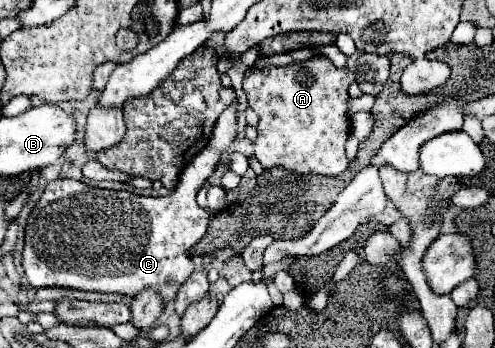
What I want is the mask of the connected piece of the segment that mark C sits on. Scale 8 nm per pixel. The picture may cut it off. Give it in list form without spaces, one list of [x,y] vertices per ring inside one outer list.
[[[238,97],[216,119],[208,145],[190,161],[190,165],[180,175],[176,189],[170,195],[144,197],[128,191],[108,191],[108,189],[88,187],[82,181],[74,181],[74,179],[50,181],[42,197],[34,205],[26,225],[24,251],[22,251],[22,267],[24,267],[26,283],[34,289],[64,287],[76,291],[118,293],[126,297],[136,297],[142,289],[154,289],[164,303],[174,299],[178,287],[194,271],[190,249],[204,237],[208,227],[208,213],[198,207],[196,193],[216,171],[222,151],[236,139],[236,131],[238,131],[236,111],[238,111]]]

